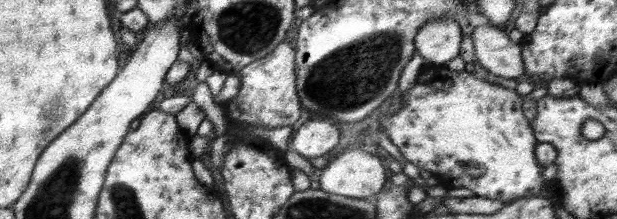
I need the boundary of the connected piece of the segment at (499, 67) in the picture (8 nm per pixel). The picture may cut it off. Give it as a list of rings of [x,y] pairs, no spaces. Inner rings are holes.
[[[487,24],[476,27],[471,38],[480,70],[501,78],[523,79],[522,44],[510,40],[505,30]]]

